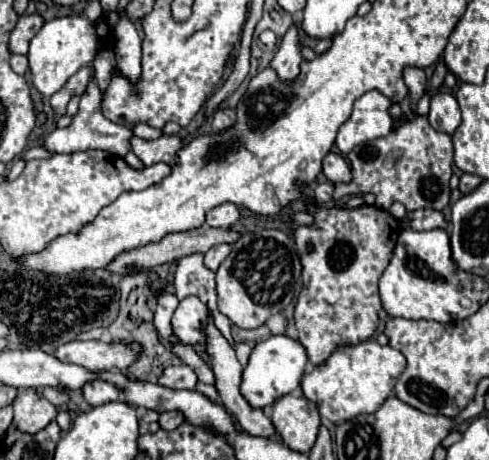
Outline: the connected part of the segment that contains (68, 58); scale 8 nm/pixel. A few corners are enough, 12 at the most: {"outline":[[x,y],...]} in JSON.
{"outline":[[87,16],[45,22],[29,46],[33,86],[51,96],[99,52]]}

